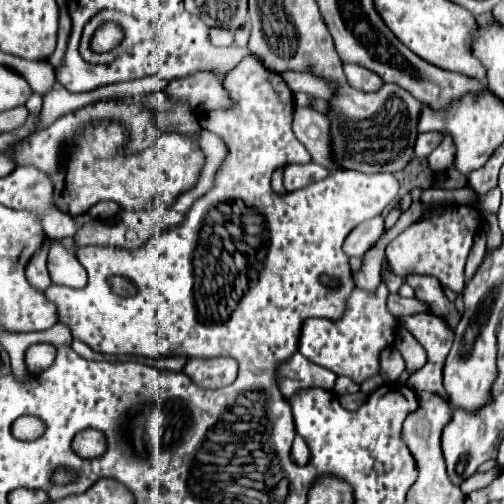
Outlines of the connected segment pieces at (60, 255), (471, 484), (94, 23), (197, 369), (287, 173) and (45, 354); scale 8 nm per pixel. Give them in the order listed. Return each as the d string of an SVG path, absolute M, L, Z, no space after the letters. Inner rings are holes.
M58 239L52 241L48 251L48 271L54 273L56 285L68 285L68 287L86 285L86 269L80 265L78 257L72 251L68 251Z
M496 465L492 471L486 471L486 473L476 473L476 475L472 475L472 477L468 477L462 485L460 485L460 489L464 491L464 493L472 493L472 491L476 491L476 489L482 489L482 487L488 487L496 477L498 477L498 473L502 471L502 467L500 465Z
M106 9L104 13L98 13L92 21L88 21L88 25L84 27L84 33L82 33L82 39L80 39L80 55L82 55L86 61L92 61L92 63L108 63L108 61L112 61L116 55L120 55L122 49L132 47L132 45L138 43L138 41L155 41L156 39L146 38L154 35L150 27L154 28L154 31L158 31L156 25L150 25L156 24L151 23L151 21L150 17L137 18L135 15L134 17L124 17L124 13L116 13L116 11L108 11L108 9ZM110 21L116 23L116 25L124 31L124 41L122 41L118 47L106 51L106 53L96 53L96 51L92 51L92 49L90 49L90 41L92 41L92 37L94 37L94 33L98 31L100 25L110 23Z
M194 357L186 361L182 371L188 373L188 377L196 381L196 385L204 389L218 389L230 385L236 379L238 365L232 357L212 357L212 359Z
M308 163L308 165L288 165L284 169L284 187L288 193L308 187L310 183L322 181L330 175L328 169L324 169L322 165L316 163Z
M36 343L36 345L30 345L24 353L24 361L26 361L26 367L32 371L32 373L40 373L44 371L50 363L52 363L52 357L54 357L54 347L50 343Z

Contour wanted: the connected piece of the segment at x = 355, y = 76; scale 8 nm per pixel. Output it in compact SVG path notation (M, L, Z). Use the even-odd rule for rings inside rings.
M344 65L344 75L348 79L348 85L358 91L378 91L382 87L380 77L368 69L360 69L358 65Z

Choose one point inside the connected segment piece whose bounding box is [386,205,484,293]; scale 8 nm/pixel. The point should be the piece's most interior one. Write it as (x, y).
(438, 246)

